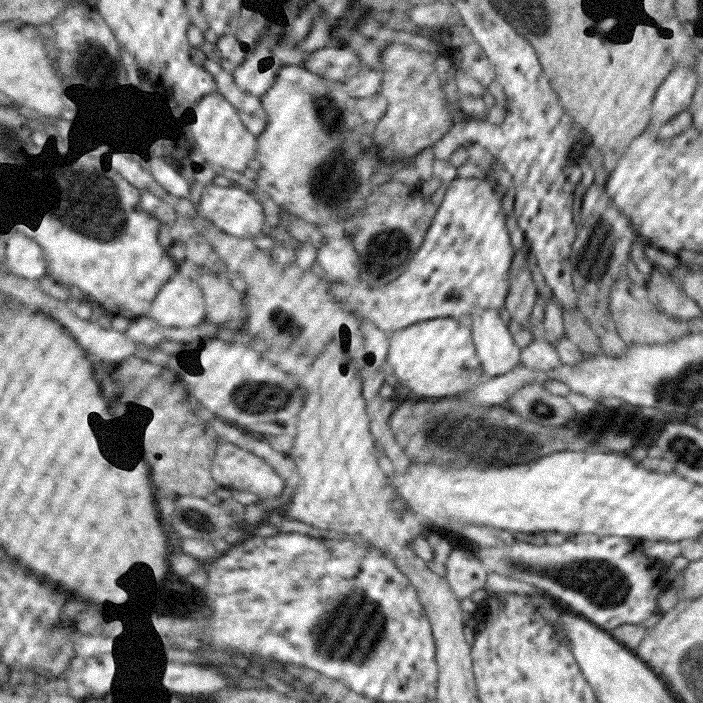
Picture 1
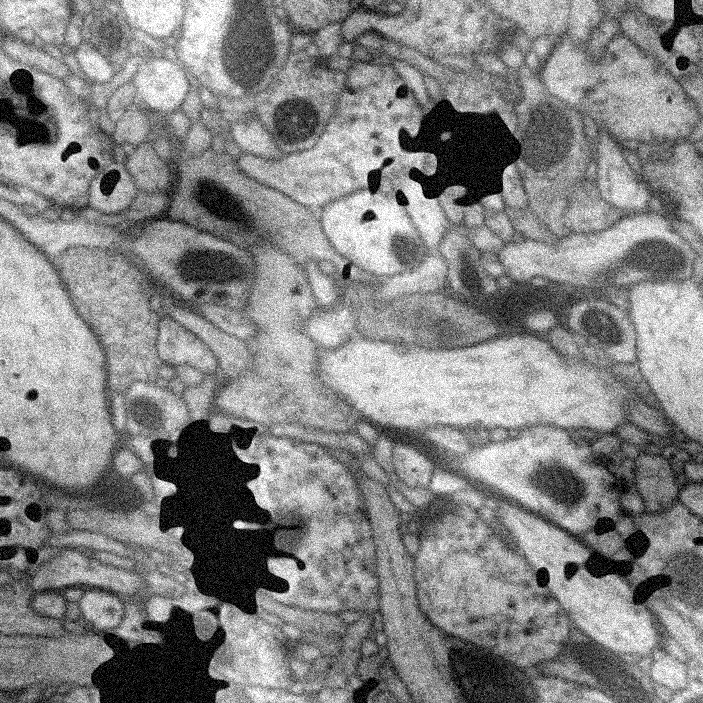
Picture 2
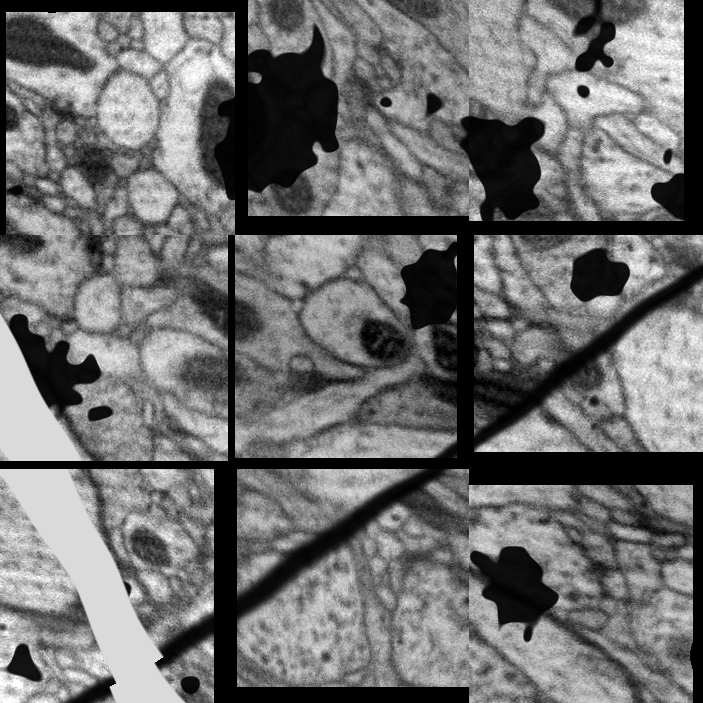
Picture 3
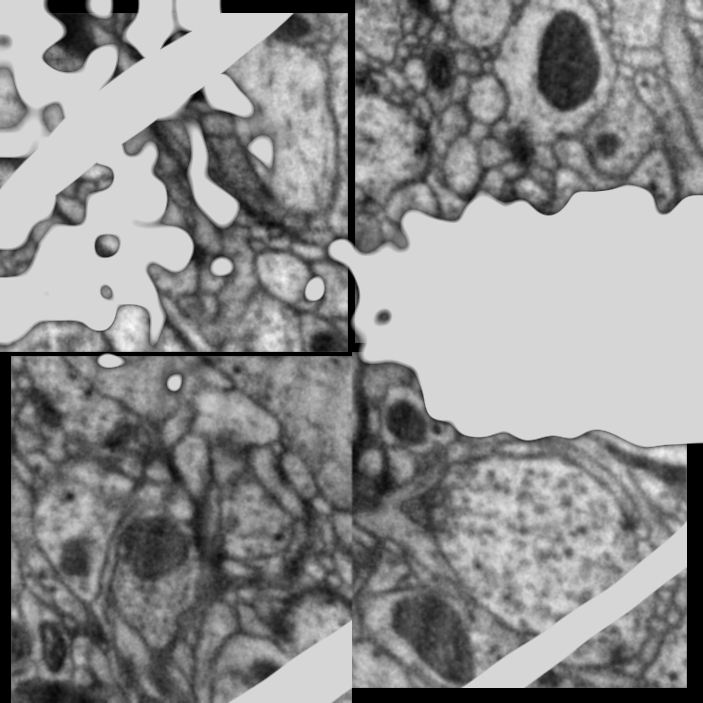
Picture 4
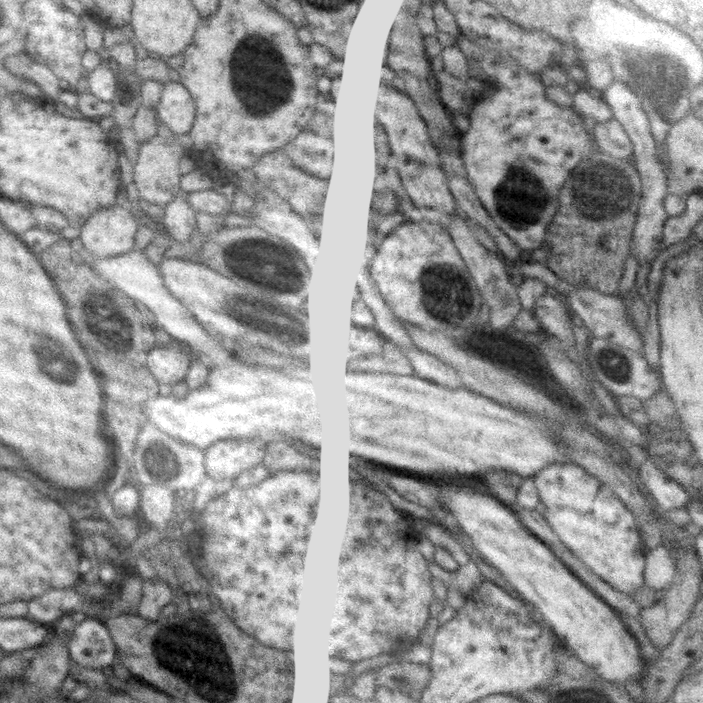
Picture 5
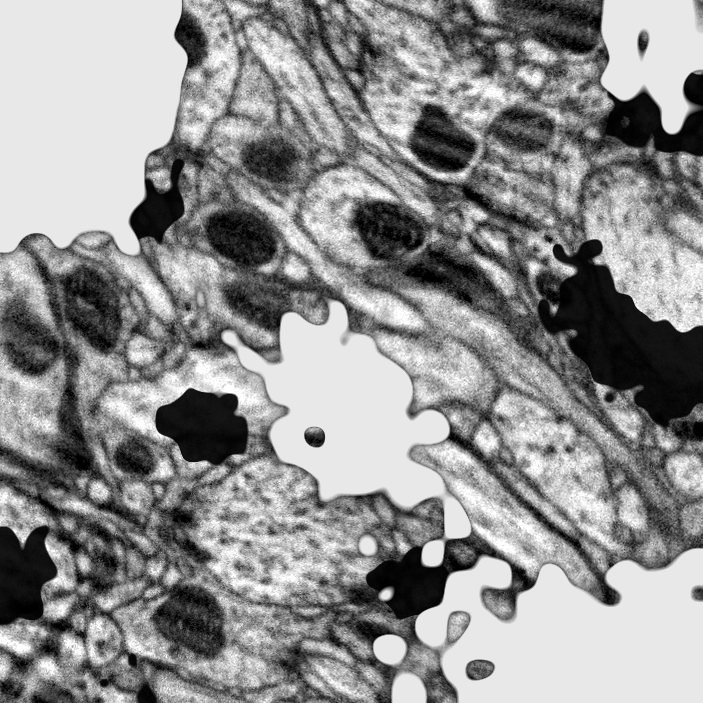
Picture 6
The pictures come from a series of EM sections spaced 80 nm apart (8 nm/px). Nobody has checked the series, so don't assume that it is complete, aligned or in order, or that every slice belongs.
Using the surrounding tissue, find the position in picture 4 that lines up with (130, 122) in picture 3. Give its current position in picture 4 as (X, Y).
(482, 26)

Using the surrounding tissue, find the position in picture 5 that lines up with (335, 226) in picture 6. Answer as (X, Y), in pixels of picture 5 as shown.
(402, 279)

